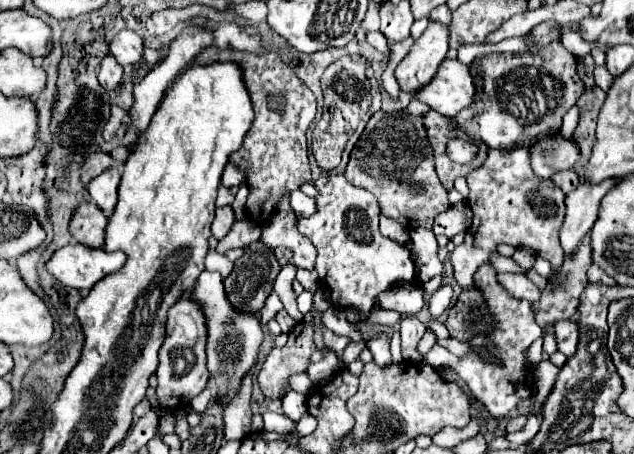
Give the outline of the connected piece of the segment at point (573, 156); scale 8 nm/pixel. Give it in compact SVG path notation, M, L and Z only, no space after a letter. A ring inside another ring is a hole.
M553 134L531 146L531 166L553 166L557 170L569 170L579 160L579 150L575 142L563 140L559 134Z

